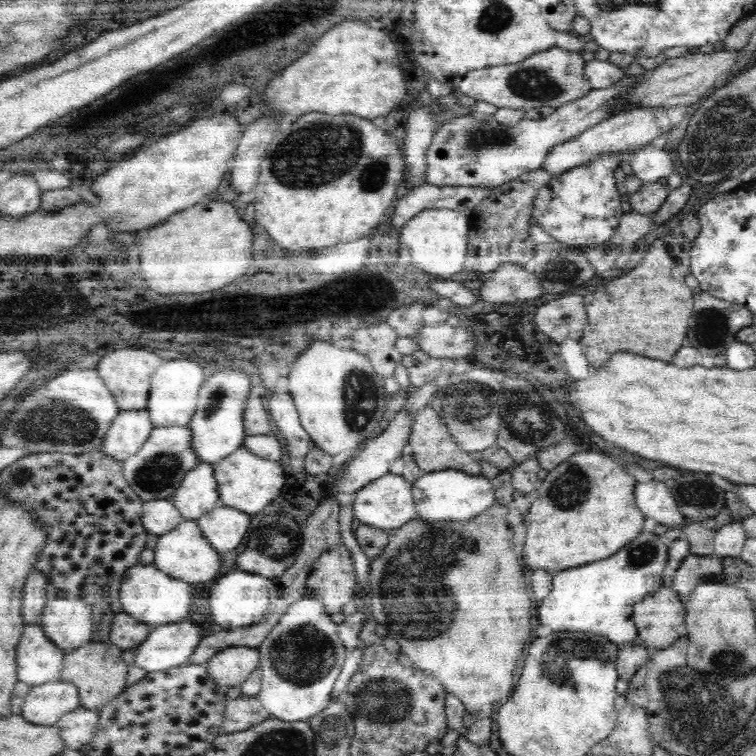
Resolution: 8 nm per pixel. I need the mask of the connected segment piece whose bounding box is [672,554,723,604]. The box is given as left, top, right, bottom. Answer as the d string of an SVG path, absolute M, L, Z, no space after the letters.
M688 555L673 579L672 588L679 595L679 600L686 603L694 588L706 580L716 581L722 577L722 557L714 555Z

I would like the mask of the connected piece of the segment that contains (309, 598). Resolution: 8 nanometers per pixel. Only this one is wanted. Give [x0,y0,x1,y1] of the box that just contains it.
[256,589,352,722]

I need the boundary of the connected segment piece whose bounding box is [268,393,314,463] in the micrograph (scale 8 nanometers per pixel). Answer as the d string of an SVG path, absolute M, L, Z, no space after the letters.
M273 394L270 398L269 407L268 411L274 420L274 424L276 424L276 428L278 428L278 432L286 440L286 450L290 456L302 463L305 454L314 448L314 444L302 426L302 421L300 421L292 398L288 394Z

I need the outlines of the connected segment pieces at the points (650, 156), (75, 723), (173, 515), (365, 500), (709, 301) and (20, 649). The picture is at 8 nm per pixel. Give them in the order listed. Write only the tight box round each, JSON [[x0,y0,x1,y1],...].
[[630,146,677,182],[55,707,99,749],[142,499,185,536],[351,473,416,531],[688,291,753,357],[16,622,66,687]]

